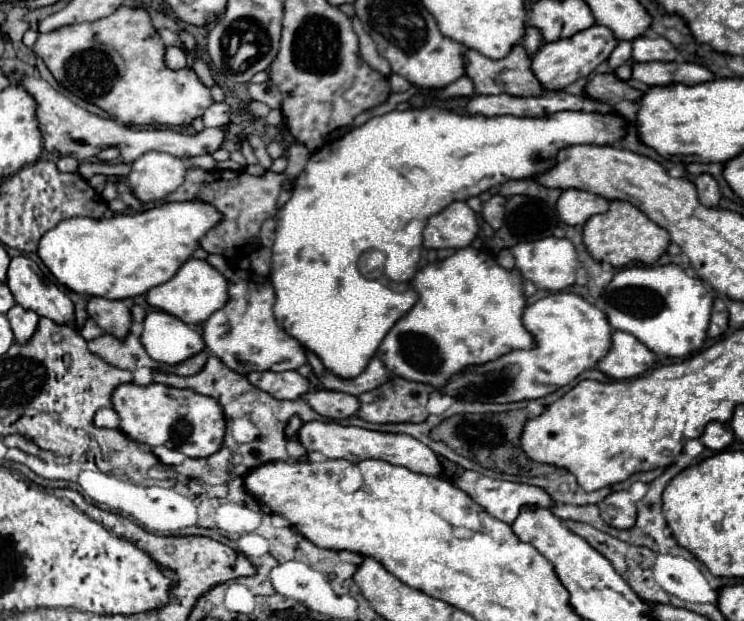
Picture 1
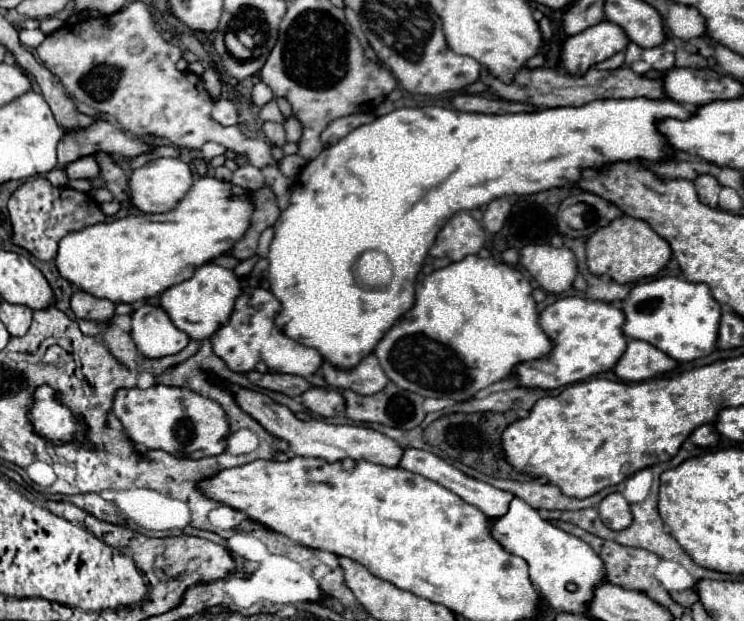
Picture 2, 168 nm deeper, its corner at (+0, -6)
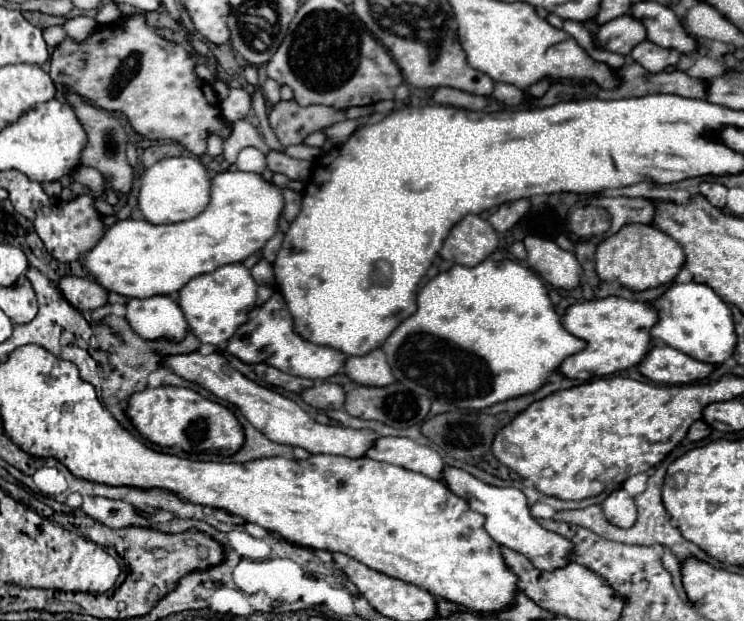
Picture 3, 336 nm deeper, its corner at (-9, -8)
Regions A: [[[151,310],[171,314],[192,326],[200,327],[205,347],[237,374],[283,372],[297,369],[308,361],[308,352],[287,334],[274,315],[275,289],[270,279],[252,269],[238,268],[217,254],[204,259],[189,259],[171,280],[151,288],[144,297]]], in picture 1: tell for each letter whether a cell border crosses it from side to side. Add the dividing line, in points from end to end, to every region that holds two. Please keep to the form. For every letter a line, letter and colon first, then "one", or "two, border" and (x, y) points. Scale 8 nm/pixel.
A: two, border (204, 258), (225, 278), (227, 299), (200, 327)

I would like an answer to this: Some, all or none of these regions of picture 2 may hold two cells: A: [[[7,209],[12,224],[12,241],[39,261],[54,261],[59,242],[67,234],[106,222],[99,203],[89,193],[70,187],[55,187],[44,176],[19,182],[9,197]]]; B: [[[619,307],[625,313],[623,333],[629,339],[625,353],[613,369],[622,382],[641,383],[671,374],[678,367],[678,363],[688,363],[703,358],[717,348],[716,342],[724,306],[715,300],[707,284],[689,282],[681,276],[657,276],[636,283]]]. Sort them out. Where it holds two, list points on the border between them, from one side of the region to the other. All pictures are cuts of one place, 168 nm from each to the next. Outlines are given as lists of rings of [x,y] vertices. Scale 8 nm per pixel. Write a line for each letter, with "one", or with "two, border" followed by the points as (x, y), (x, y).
A: one
B: two, border (629, 340), (636, 338), (648, 341), (678, 362)

